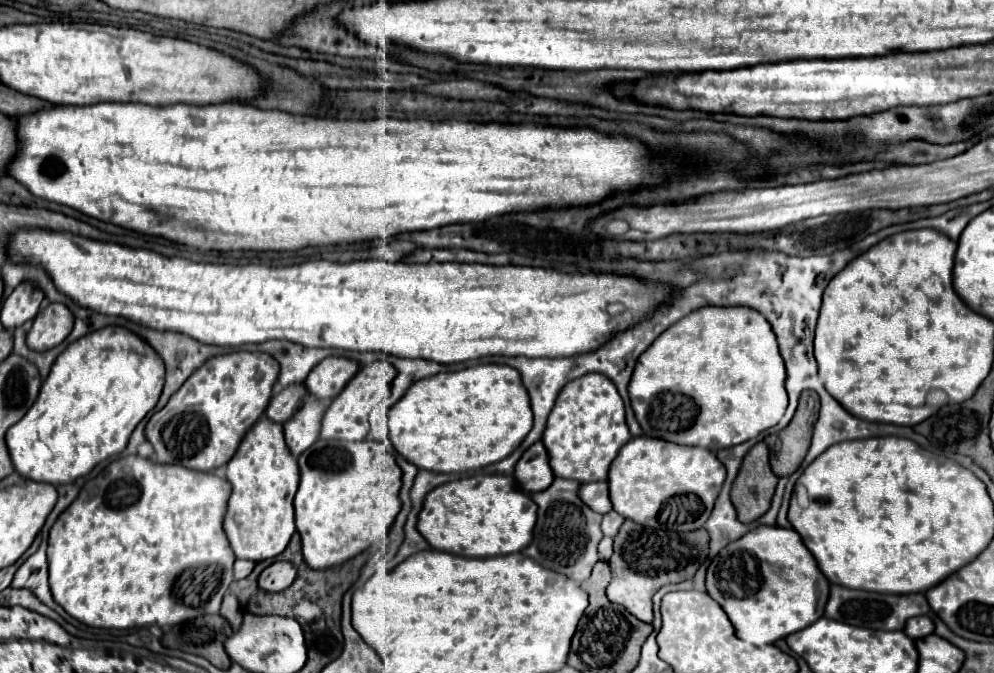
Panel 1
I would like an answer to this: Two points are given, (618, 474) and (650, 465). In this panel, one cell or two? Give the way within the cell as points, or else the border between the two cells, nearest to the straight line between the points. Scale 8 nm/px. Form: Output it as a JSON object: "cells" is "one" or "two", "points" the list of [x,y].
{"cells":"one","points":[[616,472]]}

